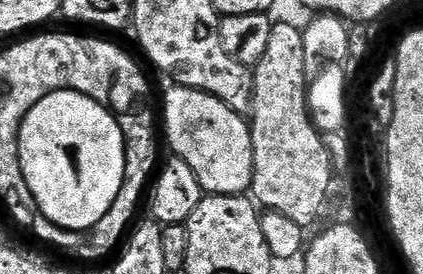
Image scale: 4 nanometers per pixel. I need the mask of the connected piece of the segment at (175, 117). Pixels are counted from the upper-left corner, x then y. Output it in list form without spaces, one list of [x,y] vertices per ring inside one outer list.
[[[172,86],[164,96],[164,132],[175,155],[181,156],[198,178],[205,193],[239,196],[252,187],[254,150],[247,119],[218,97],[198,88]]]

